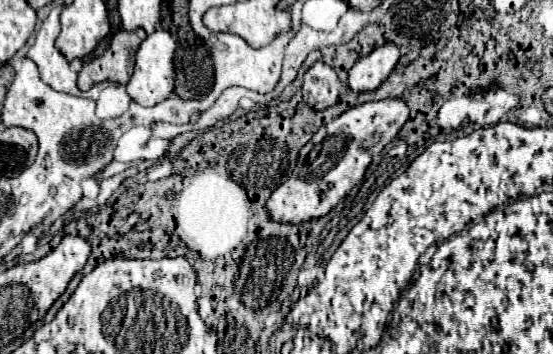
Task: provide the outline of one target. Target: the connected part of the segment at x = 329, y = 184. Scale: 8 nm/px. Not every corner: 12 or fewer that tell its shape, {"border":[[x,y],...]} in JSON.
{"border":[[403,100],[349,108],[299,150],[269,218],[329,214],[407,118]]}

